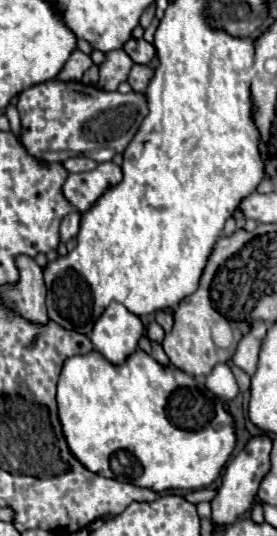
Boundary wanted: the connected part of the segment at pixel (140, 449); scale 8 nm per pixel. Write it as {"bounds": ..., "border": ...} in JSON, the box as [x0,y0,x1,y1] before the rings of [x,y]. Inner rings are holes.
{"bounds":[56,350,236,492],"border":[[[96,350],[84,356],[72,356],[62,366],[56,400],[62,434],[66,436],[70,452],[74,452],[86,470],[118,482],[152,488],[154,492],[198,490],[210,486],[236,444],[234,420],[222,408],[222,400],[206,390],[194,376],[174,366],[158,364],[142,350],[136,350],[124,364],[110,364]]]}

